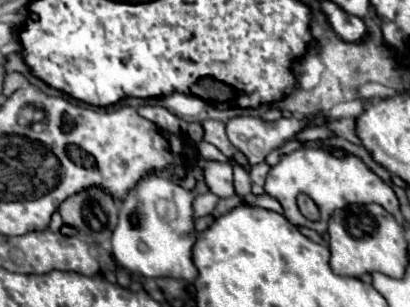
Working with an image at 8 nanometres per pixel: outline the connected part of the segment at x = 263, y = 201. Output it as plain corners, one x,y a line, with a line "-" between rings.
248,193
246,197
244,197
244,201
248,203
248,205
256,205
259,207
264,207
265,209
272,210
279,214
283,214
283,208
281,204
274,199
274,197
270,197
270,195
263,194
260,196
254,195
253,193

